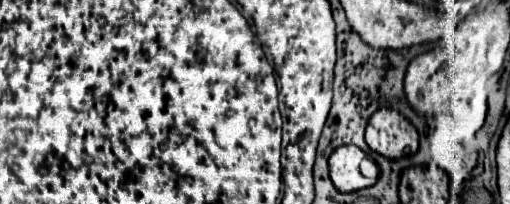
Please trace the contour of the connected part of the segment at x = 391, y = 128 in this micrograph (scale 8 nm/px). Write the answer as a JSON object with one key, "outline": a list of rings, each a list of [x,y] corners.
{"outline":[[[380,108],[368,122],[366,142],[374,152],[388,160],[398,160],[402,156],[416,154],[418,132],[396,110]]]}

